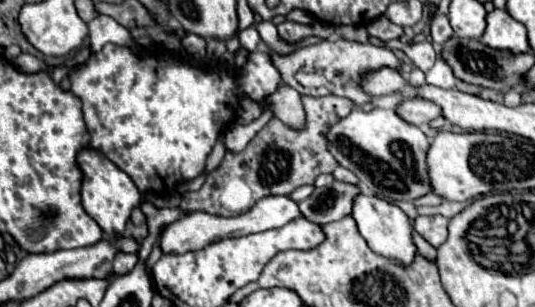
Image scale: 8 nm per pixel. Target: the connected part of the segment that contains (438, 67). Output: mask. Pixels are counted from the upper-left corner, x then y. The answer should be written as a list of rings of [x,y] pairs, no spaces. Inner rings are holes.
[[[428,36],[427,40],[433,45],[437,58],[434,66],[425,73],[426,83],[434,86],[442,86],[444,89],[454,88],[456,78],[446,61],[440,57],[443,46],[441,44],[434,43],[430,36]]]

